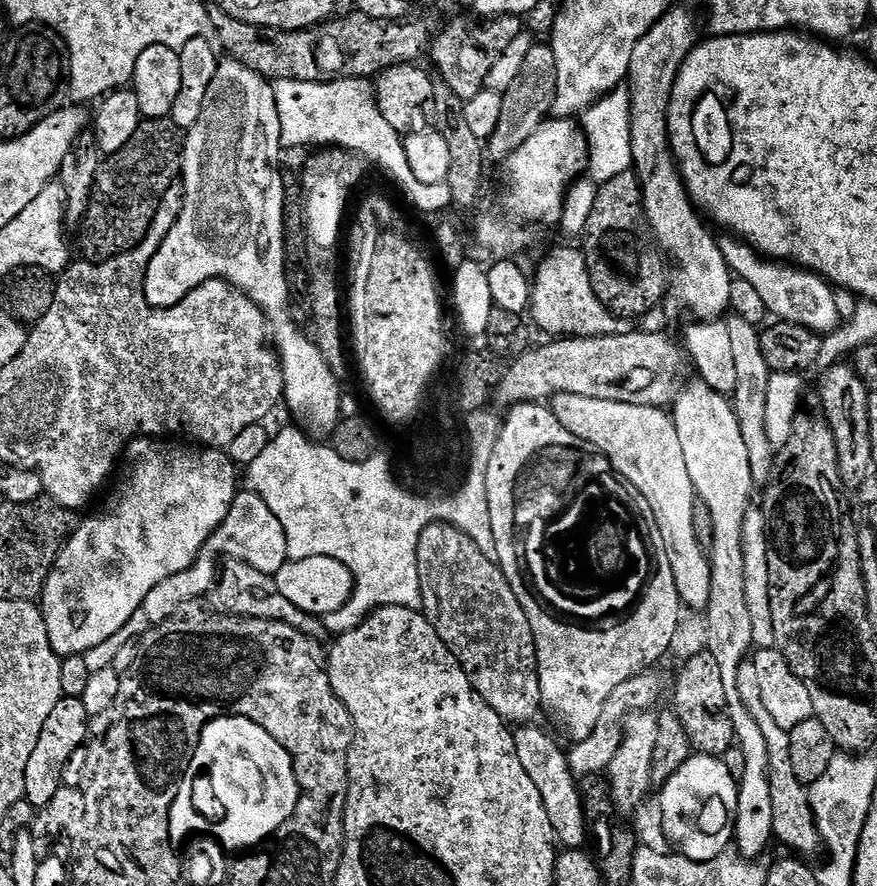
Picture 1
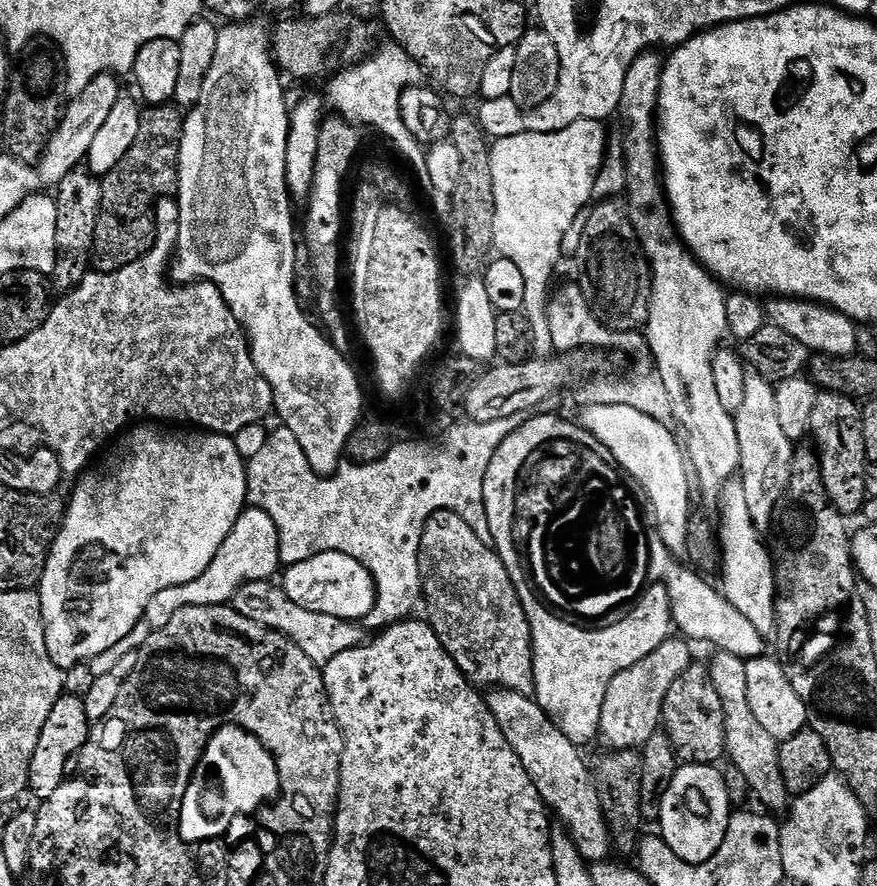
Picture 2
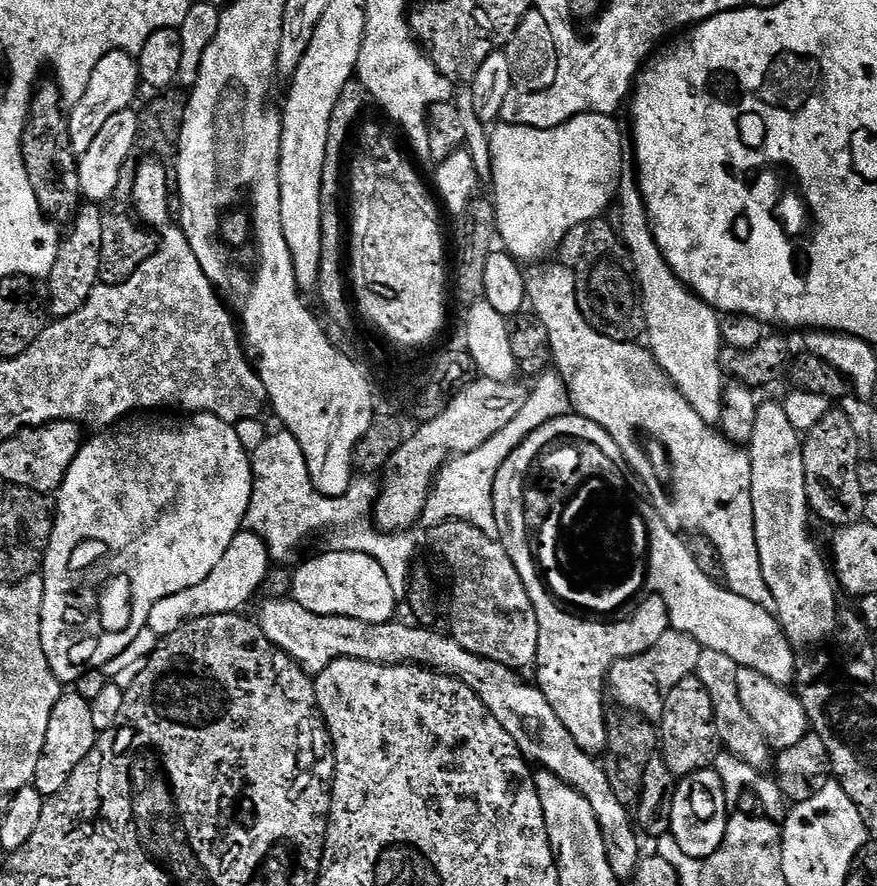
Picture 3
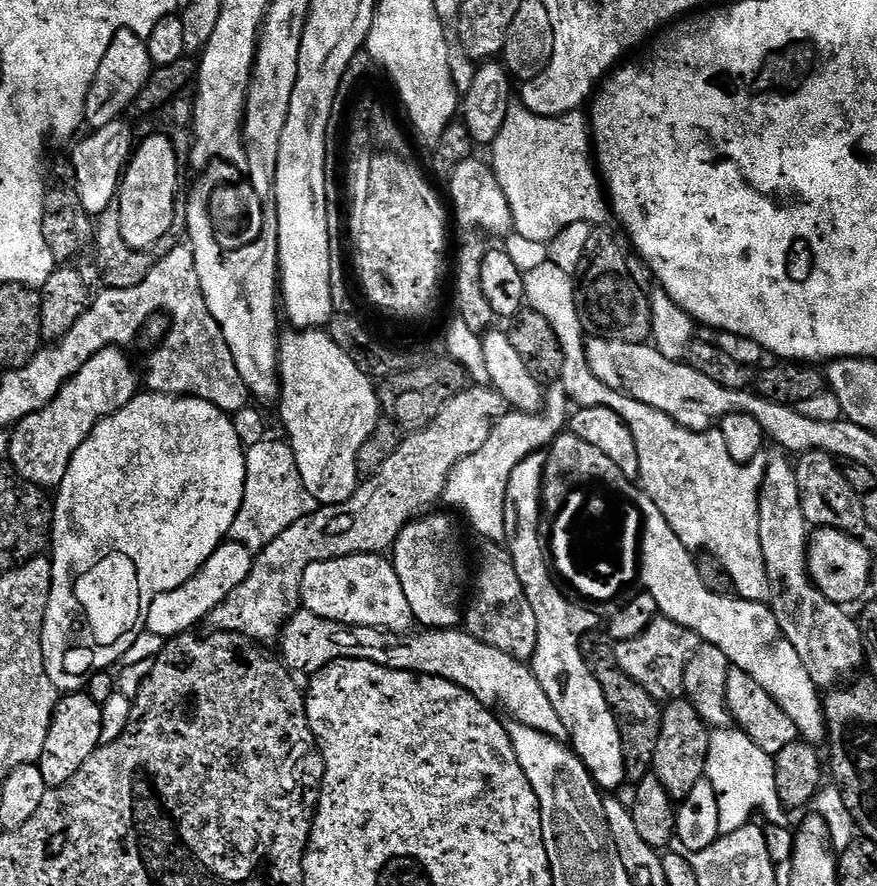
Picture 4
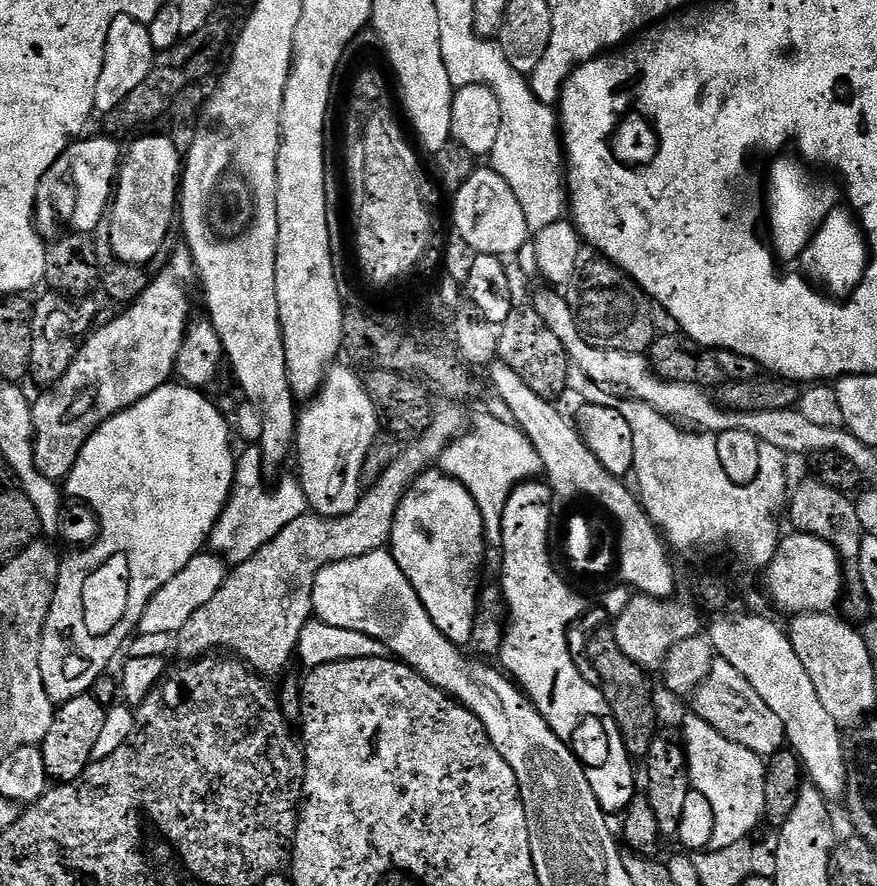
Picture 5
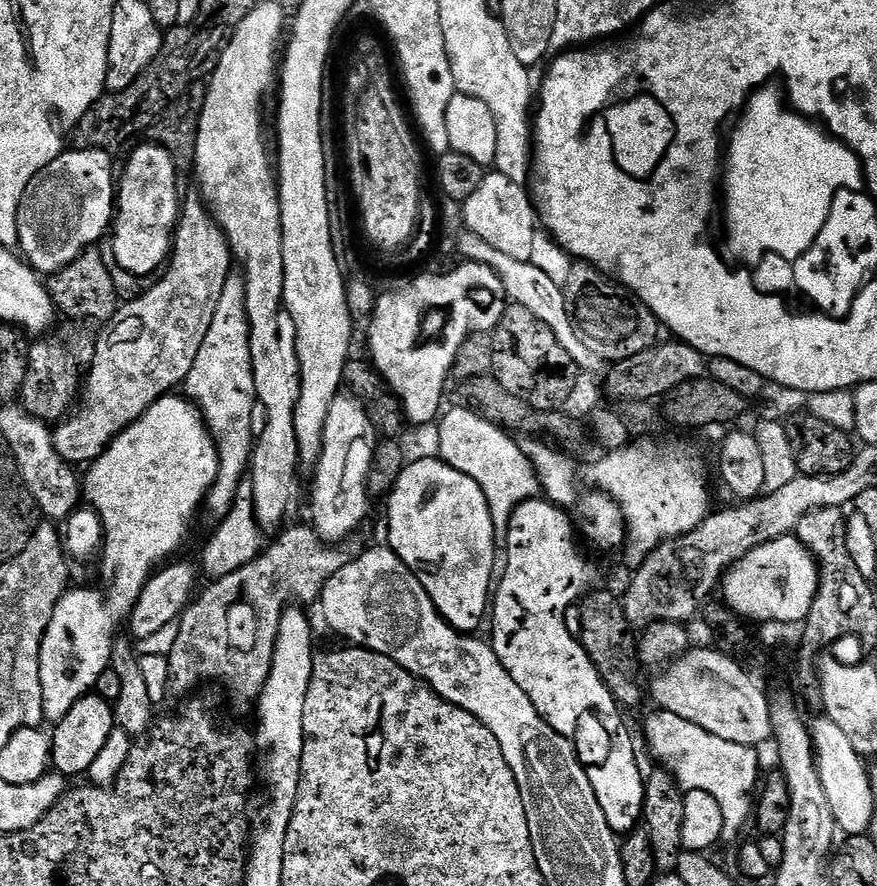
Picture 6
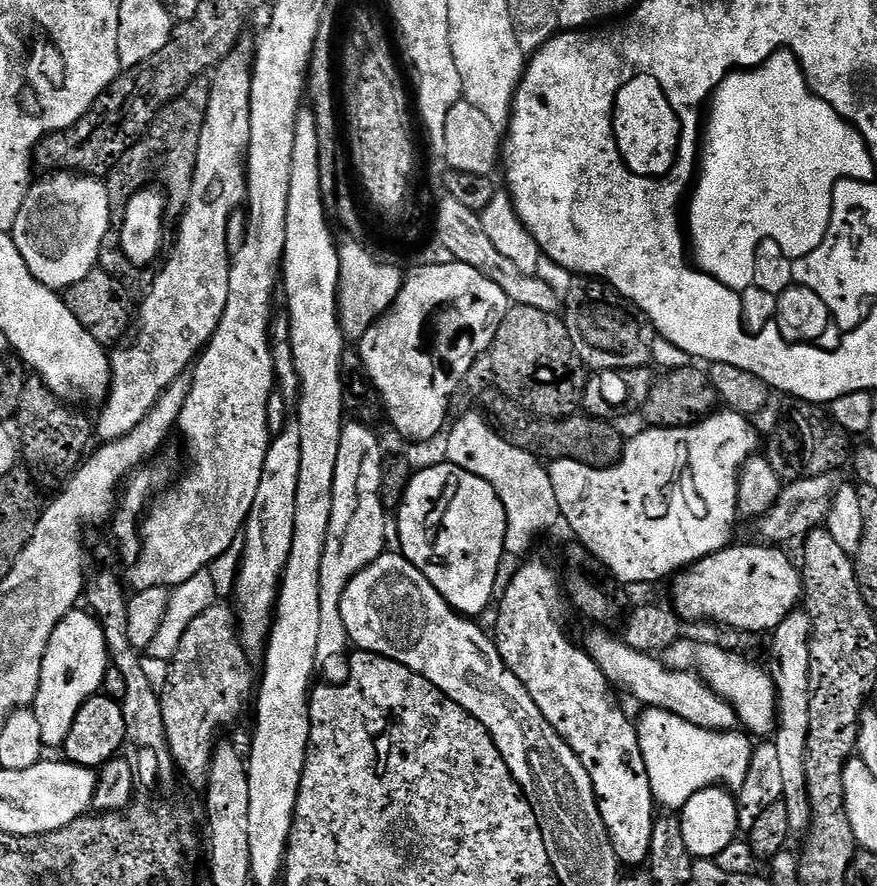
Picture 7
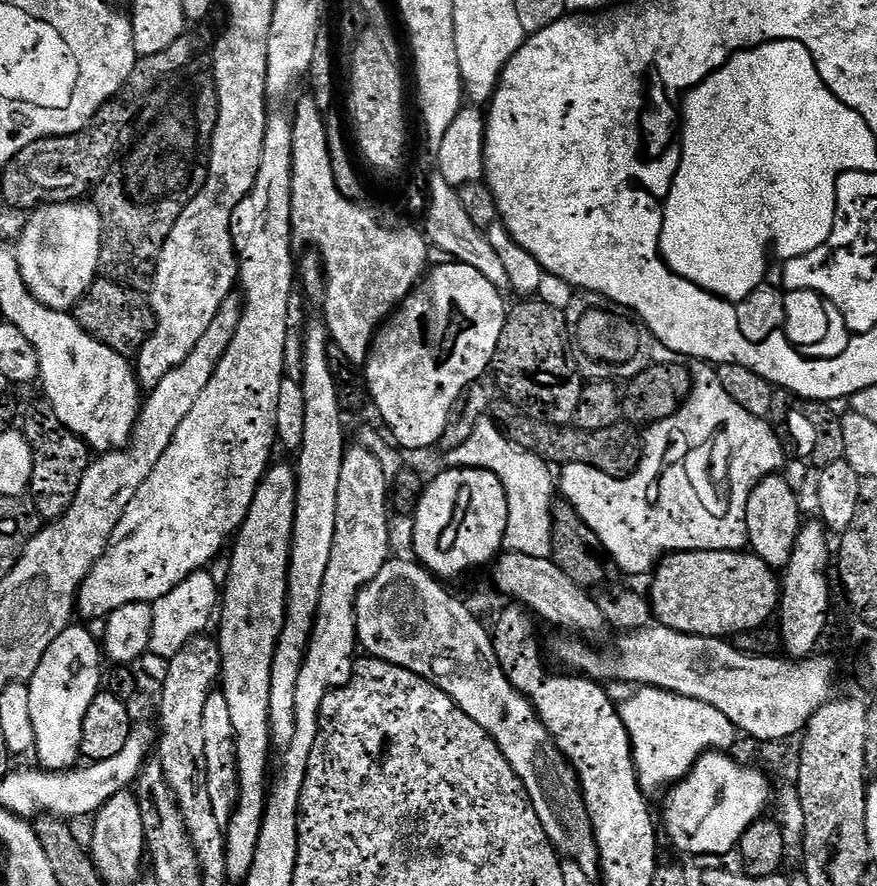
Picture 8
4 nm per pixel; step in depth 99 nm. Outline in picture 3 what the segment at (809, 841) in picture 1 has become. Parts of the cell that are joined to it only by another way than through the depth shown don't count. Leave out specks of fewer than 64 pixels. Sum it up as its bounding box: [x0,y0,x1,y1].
[694,648,774,770]

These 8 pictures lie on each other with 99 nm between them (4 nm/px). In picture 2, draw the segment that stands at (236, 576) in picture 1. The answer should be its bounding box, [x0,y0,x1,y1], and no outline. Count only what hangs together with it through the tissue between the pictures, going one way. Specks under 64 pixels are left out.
[230,580,366,666]

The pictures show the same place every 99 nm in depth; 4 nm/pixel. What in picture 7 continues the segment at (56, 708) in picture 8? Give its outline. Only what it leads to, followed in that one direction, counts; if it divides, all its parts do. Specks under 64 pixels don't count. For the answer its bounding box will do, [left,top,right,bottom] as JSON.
[34,610,110,749]

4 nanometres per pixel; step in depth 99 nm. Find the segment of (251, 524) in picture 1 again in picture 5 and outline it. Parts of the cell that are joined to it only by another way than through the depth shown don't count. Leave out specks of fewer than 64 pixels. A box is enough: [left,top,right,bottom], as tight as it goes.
[139,550,228,635]

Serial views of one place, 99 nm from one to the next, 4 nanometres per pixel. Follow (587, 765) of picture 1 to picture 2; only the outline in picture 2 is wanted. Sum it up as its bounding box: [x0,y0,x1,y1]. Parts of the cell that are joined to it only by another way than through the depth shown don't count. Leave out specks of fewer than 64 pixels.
[599,636,694,752]

